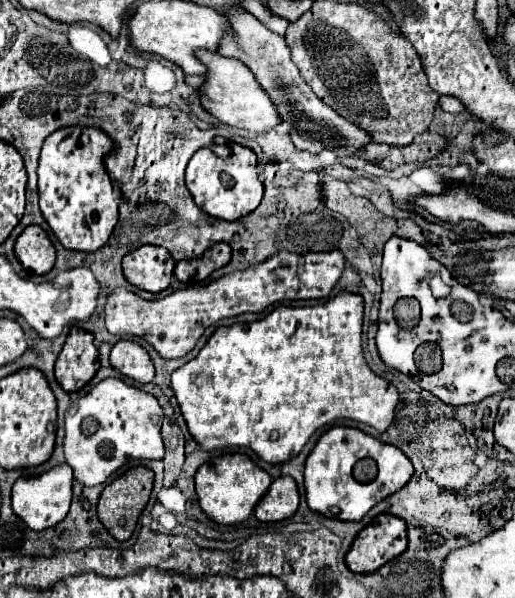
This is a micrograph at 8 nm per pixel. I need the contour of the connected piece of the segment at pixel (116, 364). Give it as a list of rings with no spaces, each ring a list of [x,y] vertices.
[[[120,340],[112,346],[110,364],[124,376],[136,382],[152,382],[154,380],[154,364],[148,352],[132,340]]]

